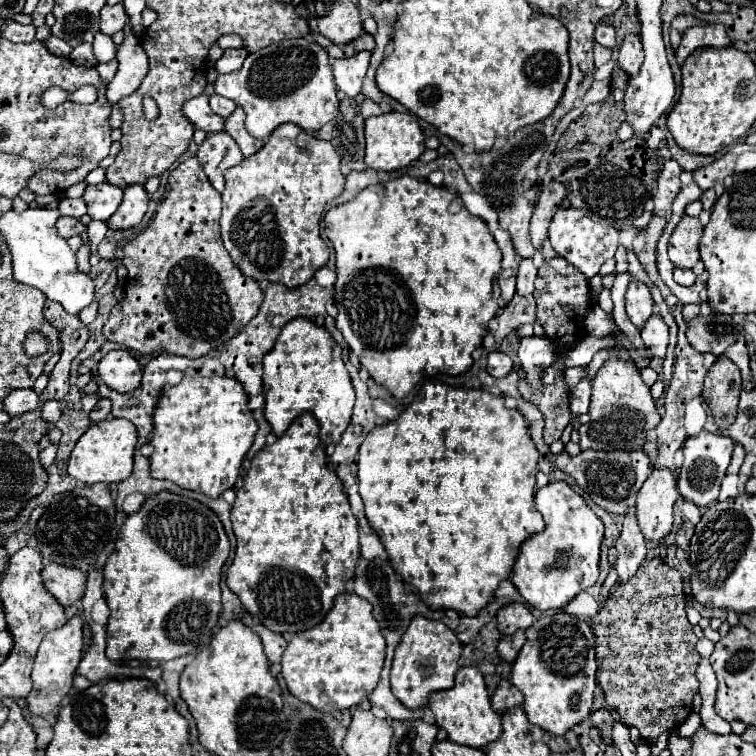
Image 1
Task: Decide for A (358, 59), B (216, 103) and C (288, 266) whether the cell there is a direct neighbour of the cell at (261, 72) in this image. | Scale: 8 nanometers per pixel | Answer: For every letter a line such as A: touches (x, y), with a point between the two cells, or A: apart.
A: touches (333, 78)
B: touches (227, 97)
C: touches (291, 123)

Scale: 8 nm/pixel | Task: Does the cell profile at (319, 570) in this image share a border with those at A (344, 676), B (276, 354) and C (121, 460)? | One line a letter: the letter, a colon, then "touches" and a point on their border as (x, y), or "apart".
A: touches (323, 618)
B: touches (313, 417)
C: apart

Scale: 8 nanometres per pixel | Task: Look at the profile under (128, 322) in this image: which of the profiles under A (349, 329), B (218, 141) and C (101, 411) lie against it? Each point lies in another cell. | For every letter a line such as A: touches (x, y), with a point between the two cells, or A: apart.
A: apart
B: touches (207, 175)
C: apart

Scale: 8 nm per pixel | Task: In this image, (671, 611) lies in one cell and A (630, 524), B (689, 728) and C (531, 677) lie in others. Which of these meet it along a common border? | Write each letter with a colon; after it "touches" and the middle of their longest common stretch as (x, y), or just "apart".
A: touches (634, 573)
B: touches (684, 721)
C: touches (595, 654)

